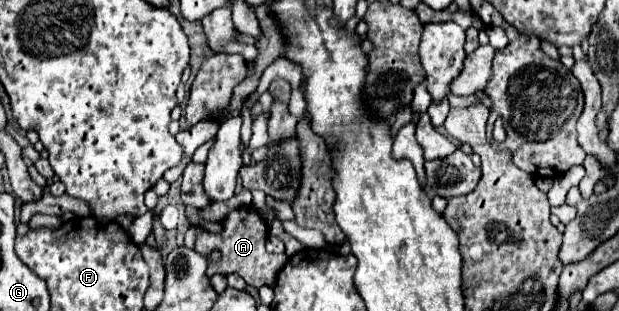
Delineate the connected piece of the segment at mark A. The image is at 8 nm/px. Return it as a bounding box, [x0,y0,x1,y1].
[194,208,288,288]

